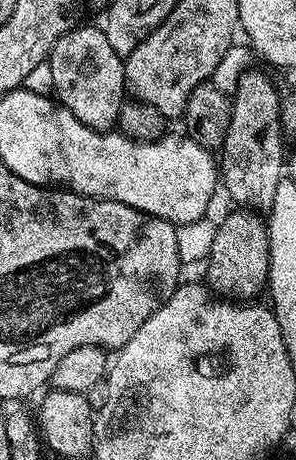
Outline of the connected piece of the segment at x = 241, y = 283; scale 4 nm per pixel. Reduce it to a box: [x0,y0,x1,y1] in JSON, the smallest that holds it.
[204,207,270,303]

